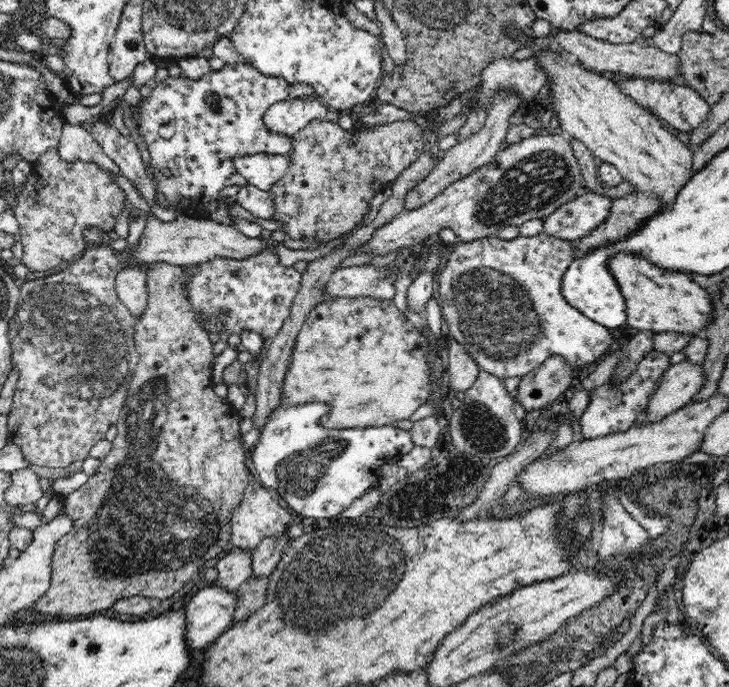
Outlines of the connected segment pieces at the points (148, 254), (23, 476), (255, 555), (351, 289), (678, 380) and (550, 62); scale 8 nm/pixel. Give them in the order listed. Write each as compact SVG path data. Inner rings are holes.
M122 174L112 175L112 180L116 185L124 191L126 200L134 207L136 213L145 214L147 222L145 224L145 231L141 236L140 242L136 250L131 251L127 258L124 258L122 264L137 262L144 266L149 266L156 262L166 262L170 265L189 266L199 265L206 261L214 259L232 259L244 260L254 255L261 255L262 253L274 253L278 255L274 244L270 241L263 240L262 237L251 238L244 235L239 229L234 226L224 225L216 221L210 222L210 218L206 220L192 220L188 216L182 216L180 212L179 217L171 223L164 223L153 216L150 206L134 189L132 182Z
M30 469L16 470L11 473L12 483L5 490L5 502L16 508L20 505L33 504L42 498L42 488L38 483L38 475Z
M287 534L282 535L279 539L276 537L266 537L251 552L252 577L263 579L269 577L280 562L280 554L288 544Z
M372 266L335 269L327 282L325 292L328 294L326 299L336 298L336 296L393 298L394 277Z
M683 360L679 364L669 366L669 368L662 374L661 380L657 388L650 394L650 399L646 407L640 412L640 416L636 418L636 424L639 426L649 425L673 412L682 409L687 403L702 389L705 377L700 365L691 364L690 361Z
M555 45L541 47L532 52L532 57L536 59L536 63L546 75L546 82L549 84L548 91L552 98L552 109L549 114L554 114L562 133L568 139L576 139L586 145L598 161L614 165L620 171L623 180L637 186L636 192L661 196L661 208L672 204L680 188L692 178L693 149L686 147L674 137L670 128L651 111L624 94L616 80L607 79L604 75L584 68L563 49Z

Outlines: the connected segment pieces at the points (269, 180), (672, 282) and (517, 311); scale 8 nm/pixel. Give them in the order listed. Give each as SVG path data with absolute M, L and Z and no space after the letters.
M291 152L286 154L256 153L234 159L234 169L250 185L260 190L269 191L272 185L280 180L292 166Z
M618 253L615 257L612 257L609 262L609 269L611 274L614 275L626 301L626 323L632 332L682 333L682 335L690 335L690 338L693 339L698 337L699 332L711 323L713 319L713 302L710 293L697 282L694 282L690 275L681 272L666 273L666 271L660 271L658 267L652 265L644 257L632 255L632 253Z
M544 232L536 236L519 235L511 240L492 235L470 242L458 242L455 250L448 252L444 266L436 276L436 296L444 318L445 333L464 347L481 371L503 381L526 376L552 355L566 359L577 374L579 370L597 366L601 359L614 352L610 347L618 331L590 320L564 298L561 280L578 254L574 240L556 238Z

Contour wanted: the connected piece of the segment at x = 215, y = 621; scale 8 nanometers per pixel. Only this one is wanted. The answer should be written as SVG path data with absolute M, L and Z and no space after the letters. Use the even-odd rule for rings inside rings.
M206 586L184 606L186 647L202 652L234 624L236 597L218 587Z

